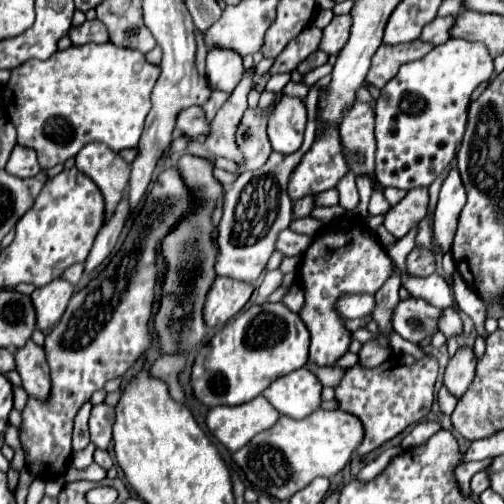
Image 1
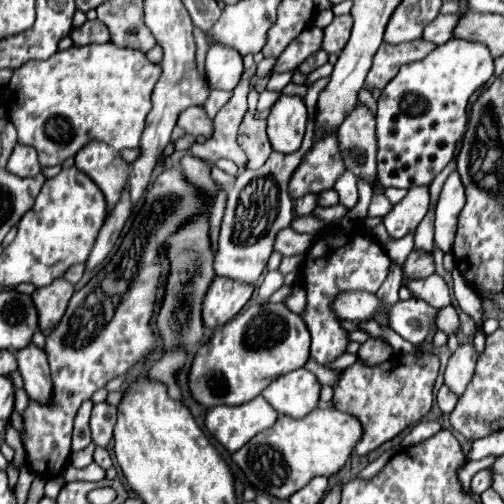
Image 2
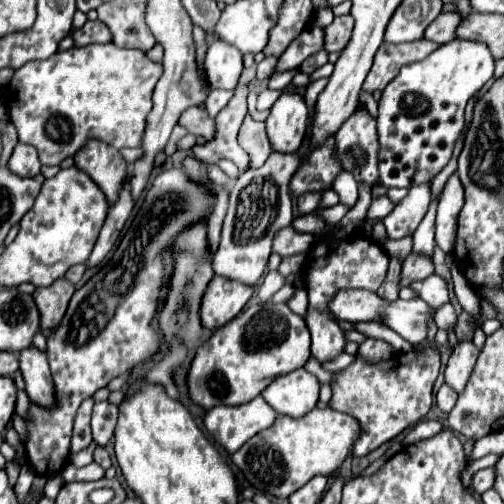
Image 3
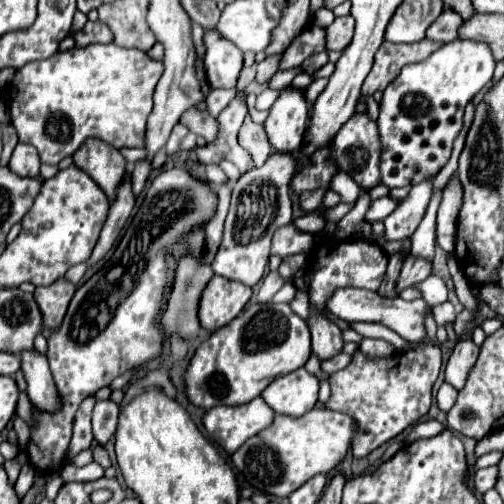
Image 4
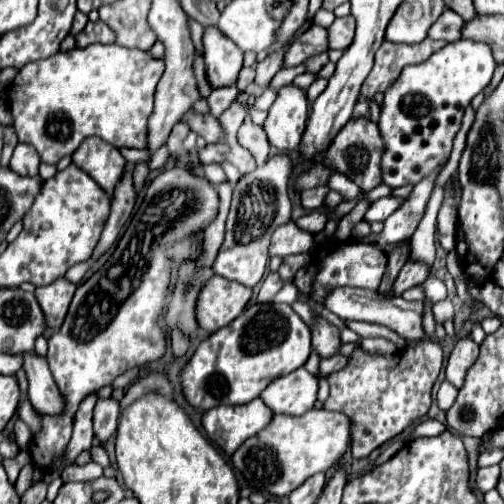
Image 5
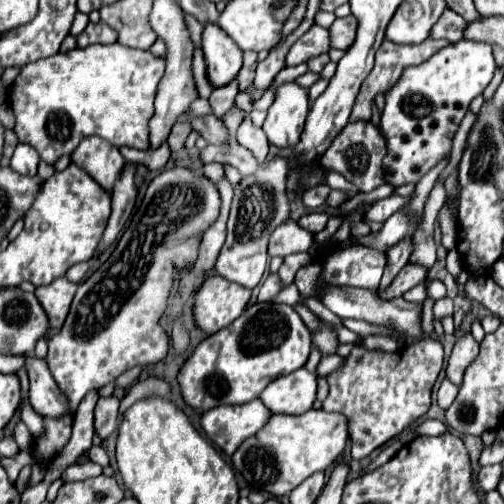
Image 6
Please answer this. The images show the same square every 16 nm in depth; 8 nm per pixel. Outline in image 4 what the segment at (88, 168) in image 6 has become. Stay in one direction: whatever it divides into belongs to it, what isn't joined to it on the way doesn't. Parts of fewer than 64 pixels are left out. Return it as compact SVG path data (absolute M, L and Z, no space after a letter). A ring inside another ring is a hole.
M88 140L80 146L80 152L76 152L74 164L104 190L110 202L116 200L116 192L128 174L126 160L116 148L102 140Z

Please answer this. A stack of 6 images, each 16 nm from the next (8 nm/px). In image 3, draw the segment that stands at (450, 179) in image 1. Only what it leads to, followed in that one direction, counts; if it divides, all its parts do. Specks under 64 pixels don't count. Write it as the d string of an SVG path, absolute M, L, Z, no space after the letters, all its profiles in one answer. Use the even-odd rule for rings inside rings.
M454 172L440 192L440 202L436 210L435 241L445 253L453 251L457 217L462 206L464 206L464 188Z

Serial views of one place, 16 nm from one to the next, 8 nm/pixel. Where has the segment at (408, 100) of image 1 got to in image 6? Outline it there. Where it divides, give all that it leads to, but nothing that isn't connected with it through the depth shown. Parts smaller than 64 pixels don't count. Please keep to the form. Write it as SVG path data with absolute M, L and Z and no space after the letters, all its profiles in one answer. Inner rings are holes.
M460 40L454 44L448 44L440 52L436 52L430 60L408 66L400 80L386 92L386 104L380 116L380 132L386 140L386 156L384 156L384 178L390 186L404 186L404 184L418 184L424 174L428 174L436 164L440 164L444 158L448 158L452 150L454 134L458 132L458 126L466 114L466 108L474 100L474 96L482 94L484 88L490 84L496 70L496 62L492 56L492 50L484 42L472 42L472 40Z

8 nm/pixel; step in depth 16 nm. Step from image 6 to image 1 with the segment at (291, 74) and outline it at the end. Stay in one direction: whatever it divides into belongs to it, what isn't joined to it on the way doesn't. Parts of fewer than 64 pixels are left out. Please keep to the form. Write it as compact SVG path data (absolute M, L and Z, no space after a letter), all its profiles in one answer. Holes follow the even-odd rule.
M274 74L268 84L266 84L266 92L280 92L290 80L290 74Z

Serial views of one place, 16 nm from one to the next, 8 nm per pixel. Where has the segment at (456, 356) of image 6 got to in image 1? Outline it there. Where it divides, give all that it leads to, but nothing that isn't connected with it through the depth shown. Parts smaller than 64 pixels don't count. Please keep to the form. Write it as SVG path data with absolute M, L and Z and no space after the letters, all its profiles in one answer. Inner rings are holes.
M468 346L458 348L444 372L444 386L450 390L450 394L458 398L468 390L468 384L472 384L474 368L476 368L474 350Z

